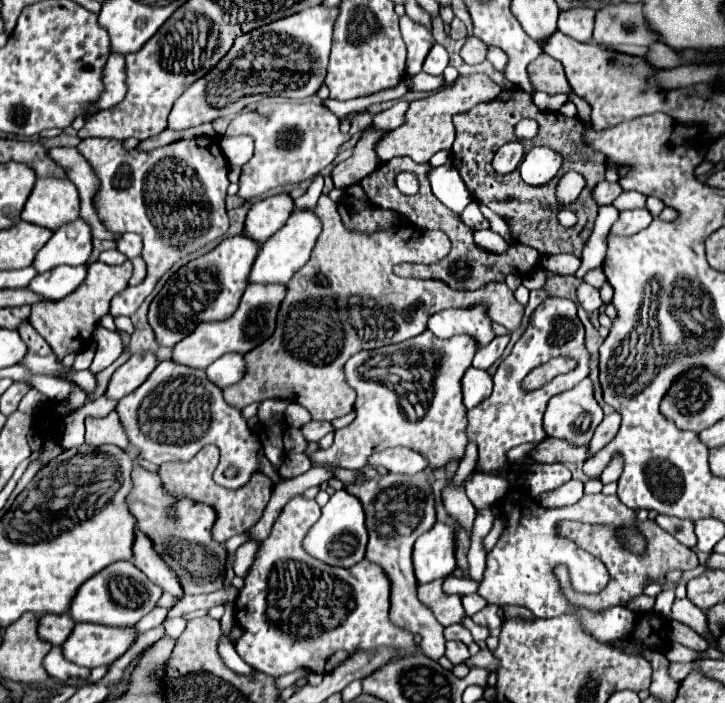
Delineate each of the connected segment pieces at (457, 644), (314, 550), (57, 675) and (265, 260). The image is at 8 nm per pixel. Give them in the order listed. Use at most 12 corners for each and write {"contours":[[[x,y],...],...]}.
{"contours":[[[462,641],[446,643],[446,657],[454,665],[470,657]],[[340,489],[302,547],[348,569],[364,559],[360,501]],[[60,647],[44,657],[52,679],[88,679],[90,669],[62,657]],[[294,211],[258,251],[248,283],[286,285],[310,257],[320,221]]]}

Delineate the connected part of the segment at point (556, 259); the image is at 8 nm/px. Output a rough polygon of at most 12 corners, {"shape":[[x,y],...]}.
{"shape":[[568,253],[542,257],[540,265],[558,275],[574,275],[580,259]]}

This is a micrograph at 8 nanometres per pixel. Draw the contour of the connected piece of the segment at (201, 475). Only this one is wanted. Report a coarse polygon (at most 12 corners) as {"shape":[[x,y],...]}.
{"shape":[[220,449],[160,465],[168,495],[216,511],[212,539],[224,543],[262,517],[274,485],[262,471],[244,487],[212,479]]}

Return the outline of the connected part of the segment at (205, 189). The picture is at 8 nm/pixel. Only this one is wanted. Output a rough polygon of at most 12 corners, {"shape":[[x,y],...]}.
{"shape":[[82,139],[102,225],[144,241],[130,317],[176,261],[228,231],[208,139],[148,153]]}

